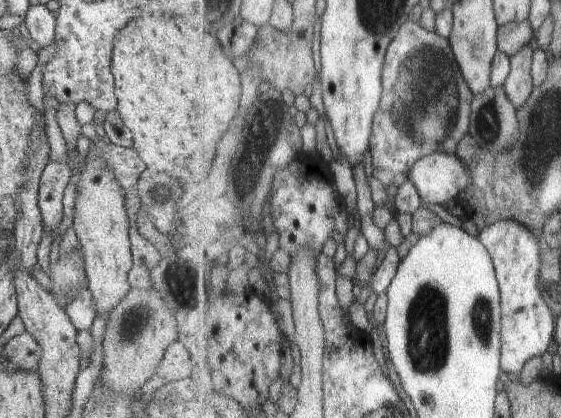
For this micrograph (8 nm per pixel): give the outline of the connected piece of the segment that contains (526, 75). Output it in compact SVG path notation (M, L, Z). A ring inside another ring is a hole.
M526 46L521 53L513 57L513 71L505 84L509 97L513 99L518 108L523 107L537 87L533 67L536 63L532 46Z

